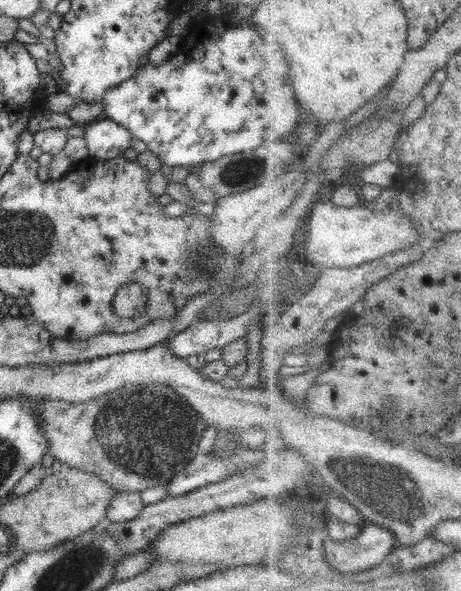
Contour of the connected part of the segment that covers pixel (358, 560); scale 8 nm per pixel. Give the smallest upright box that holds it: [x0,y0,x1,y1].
[326,523,399,573]

